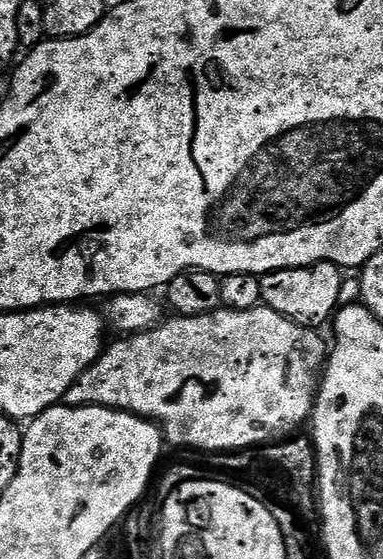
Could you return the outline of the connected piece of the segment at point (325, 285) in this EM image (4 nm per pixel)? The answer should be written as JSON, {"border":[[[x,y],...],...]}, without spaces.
{"border":[[[319,261],[315,265],[278,269],[259,277],[261,283],[261,302],[266,308],[285,315],[293,323],[306,329],[322,330],[323,324],[330,322],[340,308],[341,283],[345,273],[342,268],[328,261]]]}

